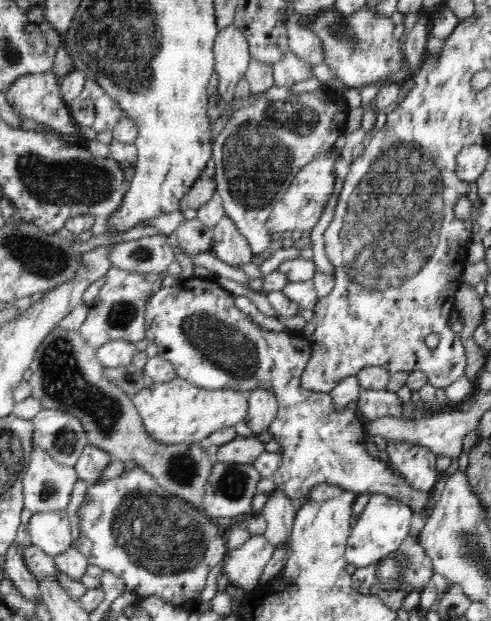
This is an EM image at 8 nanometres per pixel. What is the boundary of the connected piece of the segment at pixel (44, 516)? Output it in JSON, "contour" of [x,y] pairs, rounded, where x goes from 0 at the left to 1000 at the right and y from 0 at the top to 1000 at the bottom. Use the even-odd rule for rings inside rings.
{"contour":[[[128,821],[67,826],[55,844],[55,855],[65,876],[106,897],[141,886],[151,873],[141,833]]]}

